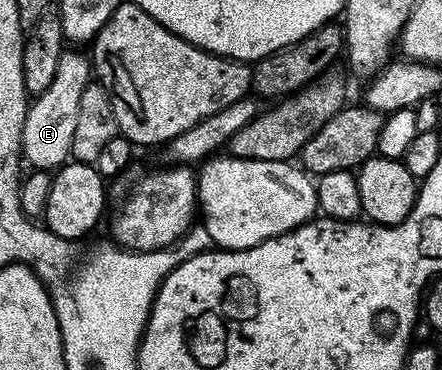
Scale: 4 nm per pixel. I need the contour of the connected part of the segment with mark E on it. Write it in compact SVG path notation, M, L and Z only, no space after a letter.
M79 49L64 50L59 57L53 83L29 103L26 120L23 122L21 155L33 169L56 170L71 157L75 126L78 124L79 101L92 80L91 59L76 50Z

